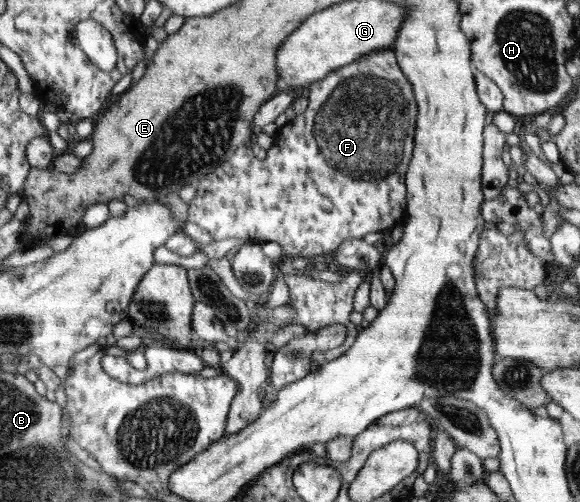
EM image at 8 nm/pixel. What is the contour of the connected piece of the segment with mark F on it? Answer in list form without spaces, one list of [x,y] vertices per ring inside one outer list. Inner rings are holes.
[[[391,48],[366,53],[351,64],[335,69],[322,80],[309,85],[308,106],[304,113],[296,115],[292,121],[279,128],[274,137],[274,145],[267,151],[266,158],[259,161],[250,147],[241,146],[236,149],[234,156],[228,163],[220,164],[209,176],[205,176],[197,185],[196,196],[188,203],[188,217],[186,221],[196,223],[198,227],[208,231],[214,241],[224,241],[230,237],[246,239],[247,243],[264,243],[275,241],[284,250],[284,257],[302,256],[306,259],[321,260],[324,255],[334,252],[345,239],[360,239],[366,233],[391,230],[403,223],[406,218],[405,205],[407,188],[405,176],[414,148],[416,132],[417,103],[414,97],[412,84],[397,64],[395,53]]]

